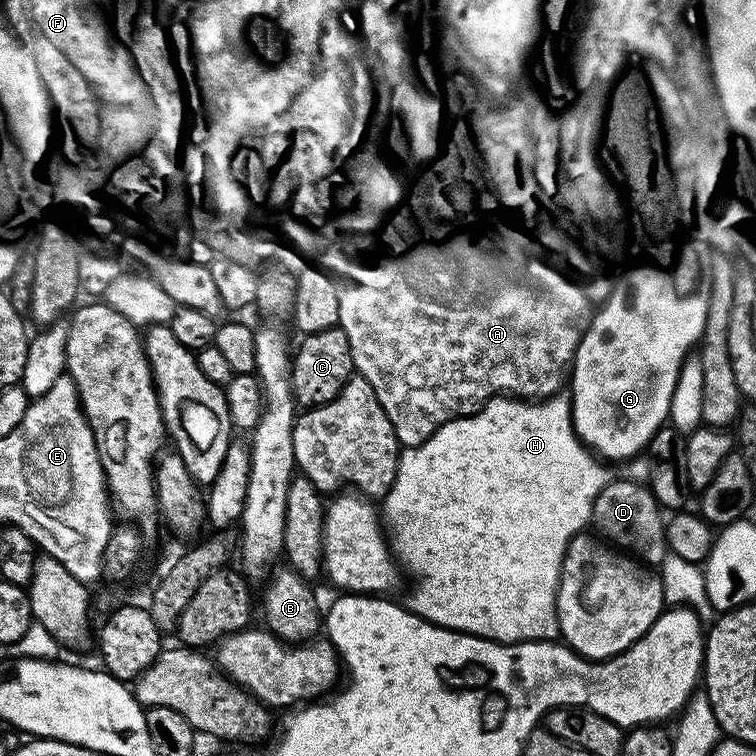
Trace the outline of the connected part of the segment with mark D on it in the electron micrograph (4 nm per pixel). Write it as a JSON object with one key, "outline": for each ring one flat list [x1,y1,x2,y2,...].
{"outline":[[619,478,609,481,599,492,592,507,591,523,605,541,626,551,648,566,659,566,668,555,665,542,664,516,651,489]]}

